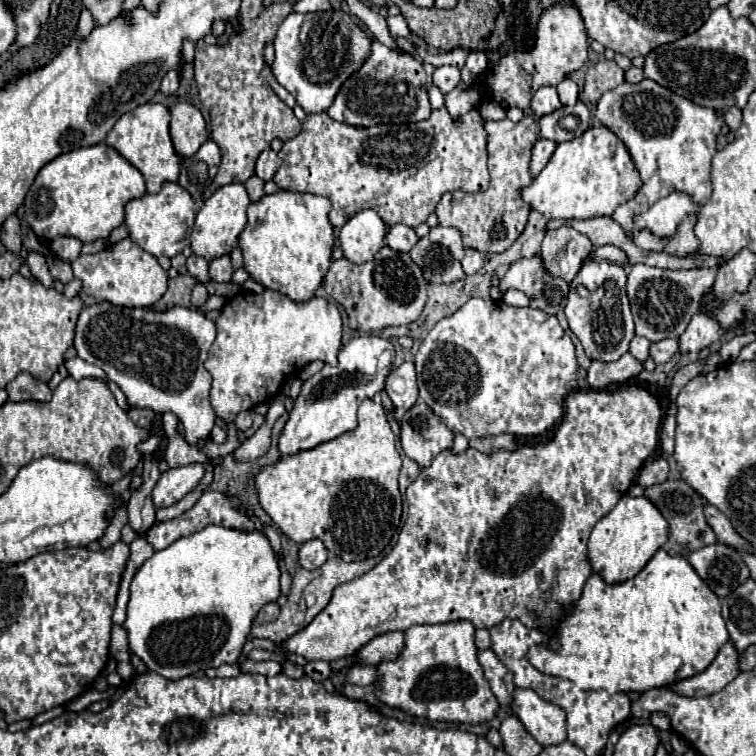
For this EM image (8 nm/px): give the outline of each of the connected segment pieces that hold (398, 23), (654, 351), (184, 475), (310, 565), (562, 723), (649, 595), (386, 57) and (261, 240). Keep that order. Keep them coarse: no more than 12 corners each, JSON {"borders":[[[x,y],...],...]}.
{"borders":[[[402,15],[386,17],[388,29],[394,37],[408,37]],[[664,339],[650,345],[656,365],[678,353],[678,339]],[[204,465],[162,473],[154,507],[170,507],[200,483]],[[320,539],[302,543],[300,565],[318,569],[328,559]],[[514,689],[510,713],[540,745],[566,741],[564,711]],[[684,557],[592,575],[542,673],[644,693],[704,671],[728,641]],[[372,39],[326,111],[354,127],[430,117],[426,73]],[[326,197],[250,203],[244,269],[296,303],[330,267]]]}

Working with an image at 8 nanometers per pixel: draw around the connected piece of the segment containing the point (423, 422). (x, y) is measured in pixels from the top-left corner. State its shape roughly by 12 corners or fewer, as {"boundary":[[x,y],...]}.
{"boundary":[[426,403],[404,413],[402,449],[430,467],[454,433]]}

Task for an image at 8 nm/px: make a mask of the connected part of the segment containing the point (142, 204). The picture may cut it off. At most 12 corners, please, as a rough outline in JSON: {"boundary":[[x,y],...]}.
{"boundary":[[164,183],[124,207],[130,239],[154,257],[190,243],[194,199]]}

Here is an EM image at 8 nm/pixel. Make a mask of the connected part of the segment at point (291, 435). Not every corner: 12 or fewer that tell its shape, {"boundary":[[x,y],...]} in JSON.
{"boundary":[[354,337],[338,365],[304,381],[280,455],[356,427],[358,405],[384,389],[396,351]]}

